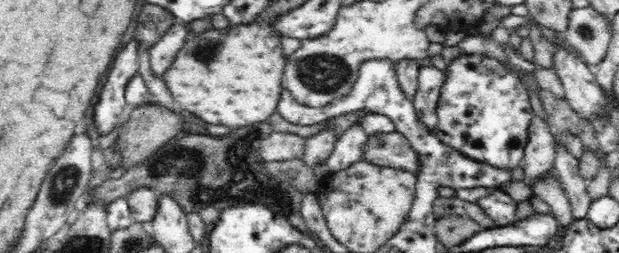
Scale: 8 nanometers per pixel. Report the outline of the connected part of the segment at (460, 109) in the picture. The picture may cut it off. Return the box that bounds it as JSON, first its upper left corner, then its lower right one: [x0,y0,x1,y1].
[433,53,534,170]

